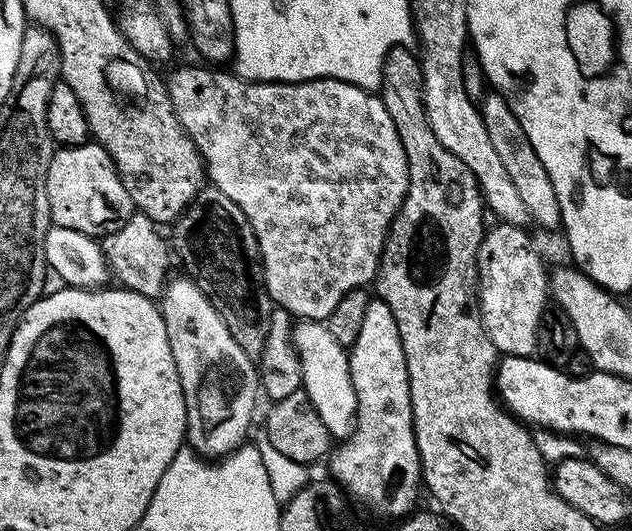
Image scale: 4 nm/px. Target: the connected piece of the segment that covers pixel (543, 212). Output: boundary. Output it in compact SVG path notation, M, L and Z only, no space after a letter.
M487 92L487 97L480 101L480 112L484 119L484 131L488 131L488 140L496 147L496 155L500 155L500 163L504 163L504 171L508 171L508 179L516 186L520 199L527 207L531 222L544 229L558 229L561 226L562 212L556 187L552 187L552 179L548 179L548 171L544 171L544 163L540 163L540 155L532 143L528 143L528 135L524 135L524 127L520 127L520 119L508 107L506 100L496 92Z

